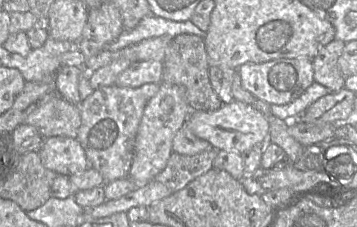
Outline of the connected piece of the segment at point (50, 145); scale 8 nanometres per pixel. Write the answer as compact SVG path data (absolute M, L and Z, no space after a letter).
M45 138L38 153L43 166L58 175L71 176L89 169L85 151L76 138Z

